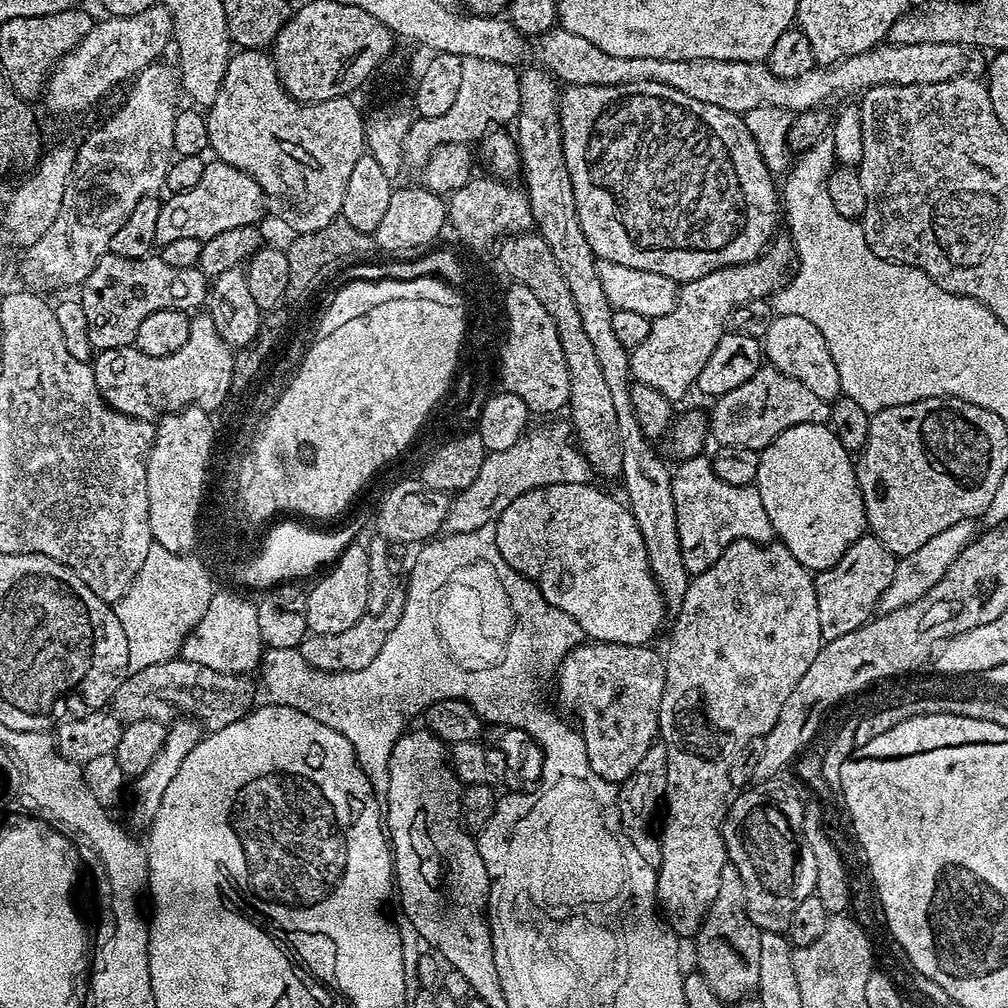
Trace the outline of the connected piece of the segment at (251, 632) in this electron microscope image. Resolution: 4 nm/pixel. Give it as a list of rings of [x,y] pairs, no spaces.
[[[217,591],[213,593],[200,622],[184,639],[180,654],[189,664],[201,665],[220,673],[245,675],[259,667],[263,649],[255,605],[250,600],[248,602],[238,596]]]

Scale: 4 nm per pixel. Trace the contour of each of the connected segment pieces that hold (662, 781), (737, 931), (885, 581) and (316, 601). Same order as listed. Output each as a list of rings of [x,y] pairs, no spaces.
[[[659,742],[654,743],[650,746],[650,750],[646,750],[642,762],[638,762],[634,774],[630,774],[630,778],[626,778],[623,784],[619,785],[616,793],[616,806],[620,815],[622,830],[626,834],[626,838],[630,838],[630,846],[634,846],[634,850],[638,850],[638,855],[654,869],[659,868],[662,858],[658,813],[666,800],[667,769],[666,746]]]
[[[733,864],[722,866],[718,894],[710,902],[710,910],[694,937],[695,967],[702,973],[710,990],[725,1002],[749,999],[758,986],[758,942],[760,929],[746,910],[746,890]]]
[[[865,534],[852,543],[850,550],[846,550],[846,554],[842,554],[834,566],[825,572],[815,573],[818,622],[825,641],[842,638],[842,634],[850,634],[850,630],[858,630],[873,619],[880,607],[882,594],[886,594],[890,582],[894,582],[896,561],[897,557],[878,537]]]
[[[360,542],[349,545],[320,578],[306,592],[308,632],[314,636],[342,634],[342,630],[350,630],[350,626],[354,626],[354,622],[358,622],[366,614],[366,593],[370,590],[370,558],[367,547]]]

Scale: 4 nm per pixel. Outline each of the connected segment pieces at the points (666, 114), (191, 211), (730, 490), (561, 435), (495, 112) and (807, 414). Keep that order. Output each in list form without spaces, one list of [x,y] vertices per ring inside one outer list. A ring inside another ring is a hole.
[[[630,82],[618,86],[578,86],[577,84],[565,87],[560,93],[560,129],[562,130],[562,154],[566,158],[566,170],[570,176],[570,186],[574,188],[574,202],[578,210],[578,222],[582,226],[582,234],[586,234],[586,242],[590,242],[592,253],[600,260],[609,260],[618,266],[630,266],[634,270],[650,270],[650,274],[662,274],[666,278],[677,282],[687,282],[694,278],[702,278],[719,268],[725,268],[731,264],[745,264],[756,260],[760,253],[767,249],[777,235],[776,215],[779,217],[782,212],[782,200],[778,195],[778,184],[774,181],[773,173],[769,172],[766,162],[762,162],[762,154],[758,154],[758,146],[754,146],[754,138],[750,138],[750,130],[746,130],[746,122],[739,112],[722,110],[722,106],[710,106],[710,102],[698,102],[682,90],[674,90],[674,86],[666,86],[662,82]]]
[[[213,159],[205,163],[202,179],[190,186],[190,190],[171,193],[160,205],[158,214],[158,230],[156,244],[163,246],[181,238],[198,238],[206,241],[214,238],[214,234],[222,234],[222,230],[234,230],[234,226],[259,225],[260,219],[266,216],[264,195],[242,170]]]
[[[704,454],[691,456],[688,460],[679,461],[675,467],[676,468],[674,468],[672,472],[672,493],[674,494],[674,510],[676,511],[677,518],[678,542],[682,550],[682,562],[690,574],[704,572],[710,566],[714,566],[714,562],[718,562],[718,558],[723,554],[724,548],[730,546],[736,540],[753,540],[759,544],[767,544],[773,539],[774,533],[772,530],[772,523],[770,522],[770,514],[766,514],[766,506],[762,506],[762,498],[758,494],[758,490],[755,486],[750,484],[746,486],[730,486],[727,482],[722,482],[722,478],[718,478],[718,474],[714,474],[711,459]]]
[[[540,428],[537,432],[532,430],[514,442],[510,450],[487,453],[482,470],[478,470],[478,478],[470,482],[465,492],[455,493],[448,507],[444,528],[451,534],[466,534],[470,530],[491,525],[505,506],[530,490],[559,484],[589,483],[593,479],[594,470],[574,443],[569,429],[564,428]]]
[[[486,58],[462,59],[462,83],[450,110],[438,118],[416,118],[408,125],[404,139],[404,158],[416,170],[423,169],[434,152],[443,144],[467,144],[483,141],[495,124],[511,125],[520,115],[520,77],[511,64],[486,62]]]
[[[761,366],[754,378],[742,382],[730,394],[715,397],[710,411],[710,436],[720,446],[746,446],[762,450],[772,444],[778,434],[803,424],[828,424],[831,403],[802,386],[798,378],[790,378],[771,366]]]

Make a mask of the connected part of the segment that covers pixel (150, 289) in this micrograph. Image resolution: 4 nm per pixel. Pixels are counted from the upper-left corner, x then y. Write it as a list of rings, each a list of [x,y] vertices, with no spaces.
[[[149,254],[141,260],[106,255],[98,266],[90,270],[78,288],[78,299],[86,314],[93,349],[127,348],[135,345],[138,326],[142,318],[154,310],[178,310],[191,313],[205,303],[210,291],[209,277],[202,275],[199,267],[179,268],[166,266],[159,254]]]

